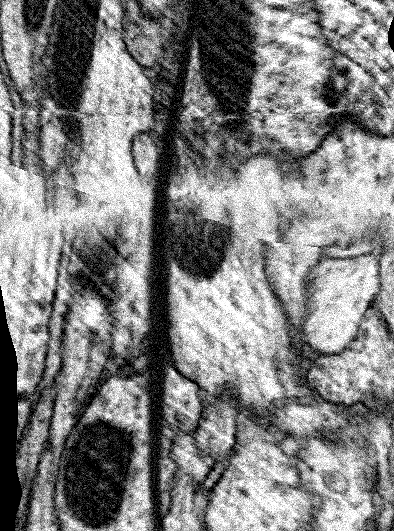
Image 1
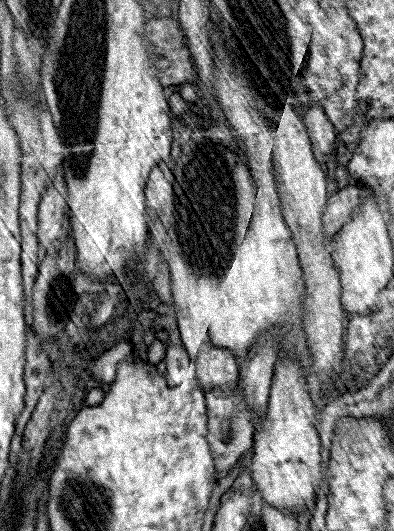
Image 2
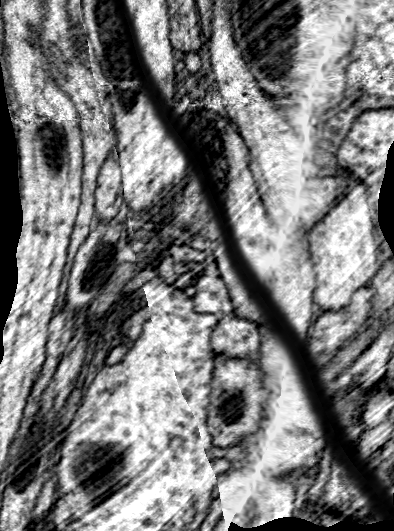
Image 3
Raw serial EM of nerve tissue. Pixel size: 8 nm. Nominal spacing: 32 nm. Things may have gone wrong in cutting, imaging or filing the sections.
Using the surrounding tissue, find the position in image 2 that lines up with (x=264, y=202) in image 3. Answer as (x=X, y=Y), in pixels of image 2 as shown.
(x=282, y=205)

